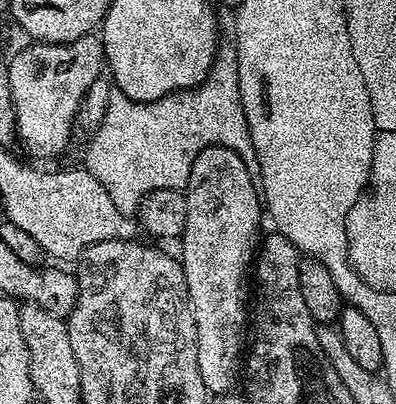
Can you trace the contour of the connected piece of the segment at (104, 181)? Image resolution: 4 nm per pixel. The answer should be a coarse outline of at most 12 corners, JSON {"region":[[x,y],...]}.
{"region":[[238,52],[153,102],[112,92],[83,169],[135,215],[208,146],[260,165]]}

